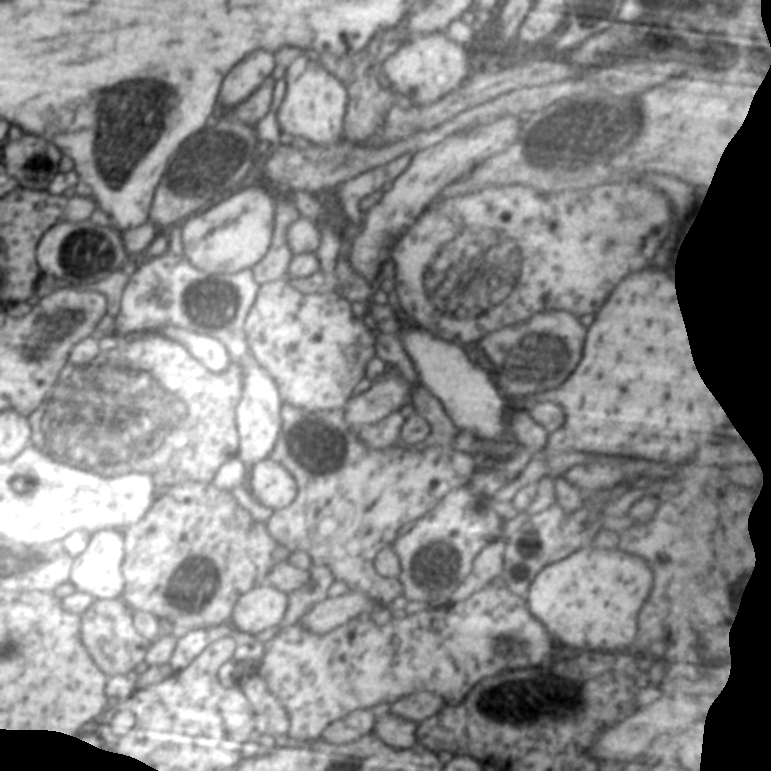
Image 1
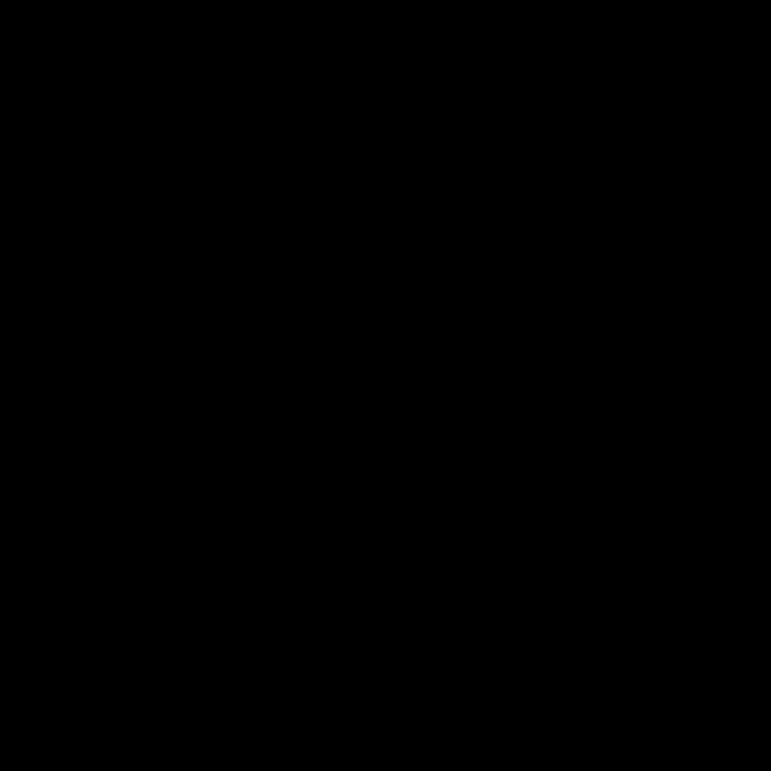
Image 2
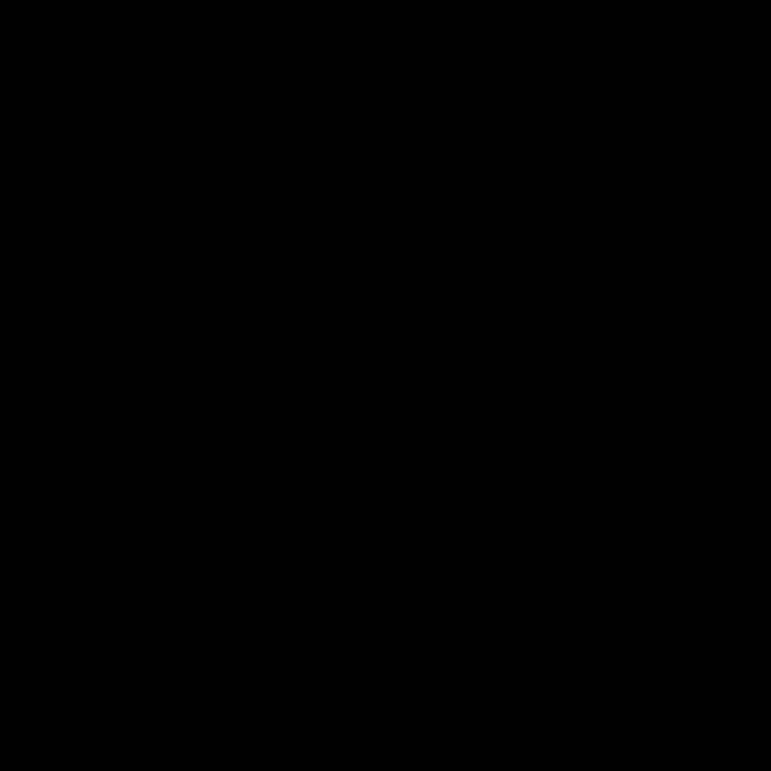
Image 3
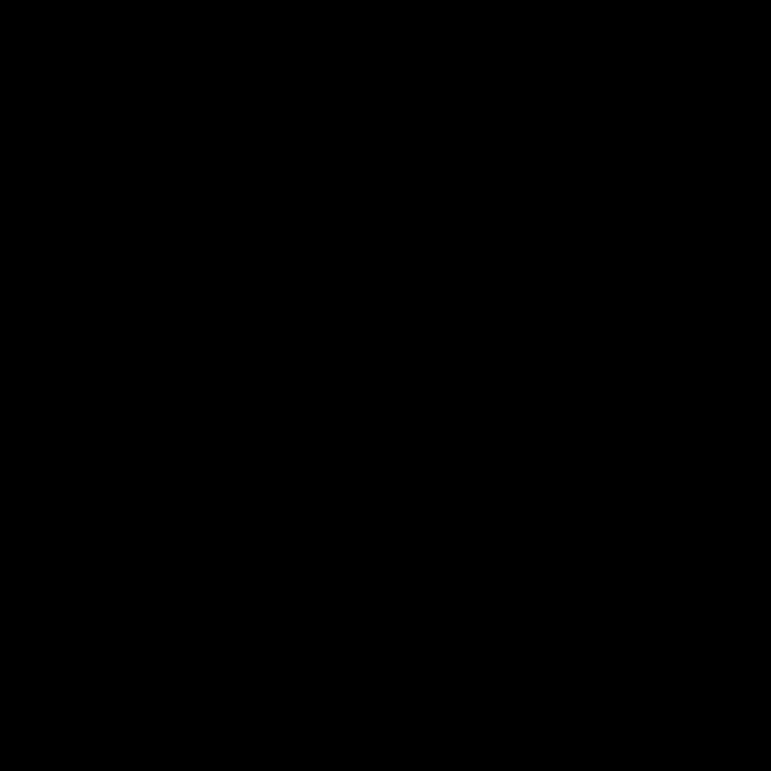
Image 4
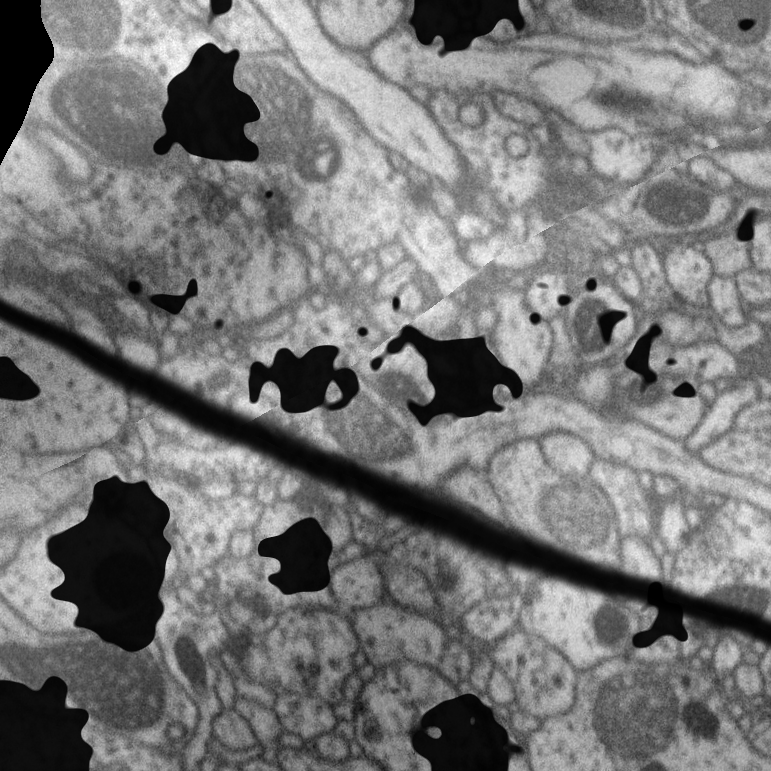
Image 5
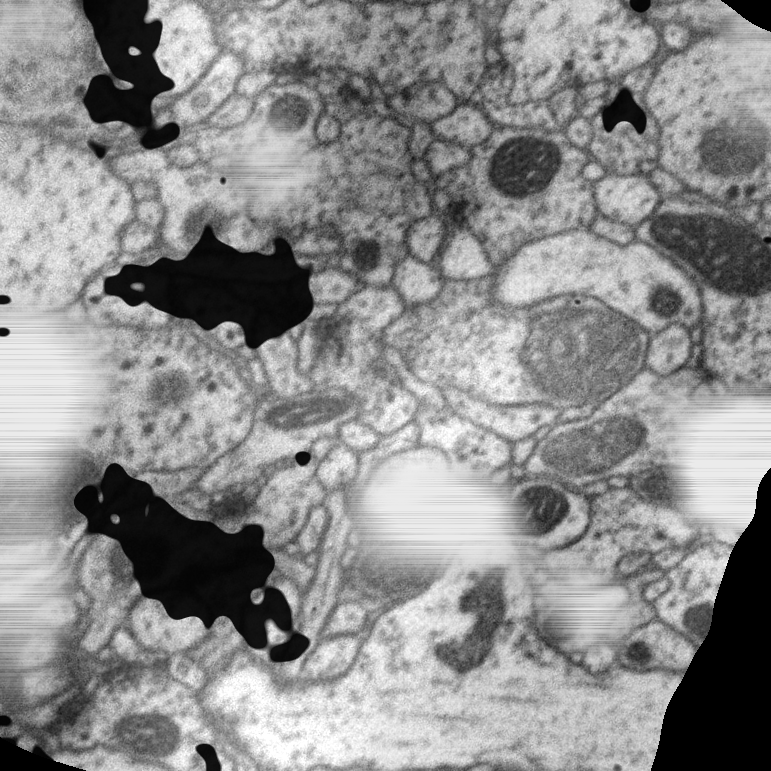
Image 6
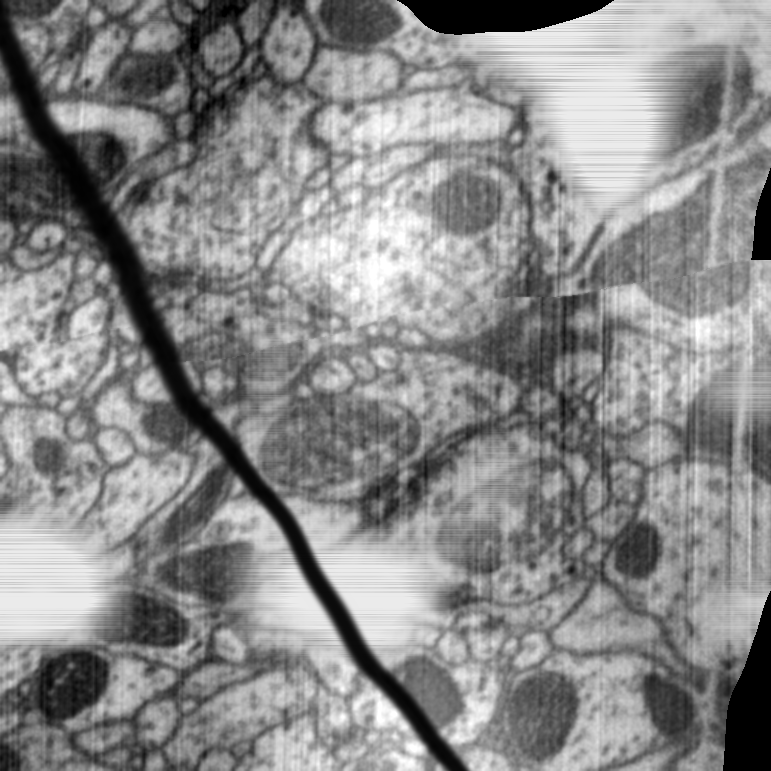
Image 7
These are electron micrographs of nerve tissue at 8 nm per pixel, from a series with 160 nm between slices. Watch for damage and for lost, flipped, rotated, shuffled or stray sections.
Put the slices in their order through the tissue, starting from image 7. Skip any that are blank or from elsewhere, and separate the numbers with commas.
7, 5, 6, 1

